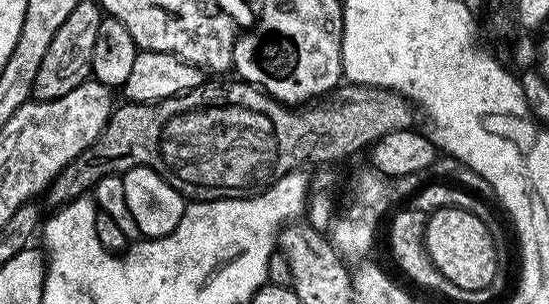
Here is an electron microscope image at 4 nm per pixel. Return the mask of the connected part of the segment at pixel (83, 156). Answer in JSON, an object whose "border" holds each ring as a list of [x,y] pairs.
{"border":[[[232,80],[202,81],[200,86],[185,94],[176,94],[158,102],[131,102],[125,106],[118,105],[110,114],[103,132],[75,160],[65,165],[56,176],[49,189],[44,191],[43,198],[50,202],[50,207],[65,206],[71,200],[82,197],[92,191],[99,180],[116,174],[123,176],[131,168],[146,166],[157,174],[159,172],[159,128],[173,112],[197,106],[201,102],[221,104],[221,102],[241,102],[251,106],[255,114],[267,120],[267,124],[279,136],[279,164],[277,174],[273,178],[278,182],[285,174],[300,171],[305,161],[321,162],[317,164],[333,164],[341,162],[361,149],[372,147],[383,136],[391,132],[408,130],[414,125],[414,107],[408,98],[396,94],[393,90],[381,90],[378,86],[354,86],[352,84],[338,85],[336,90],[302,105],[299,112],[284,102],[276,102],[264,90],[258,90],[247,82]]]}

